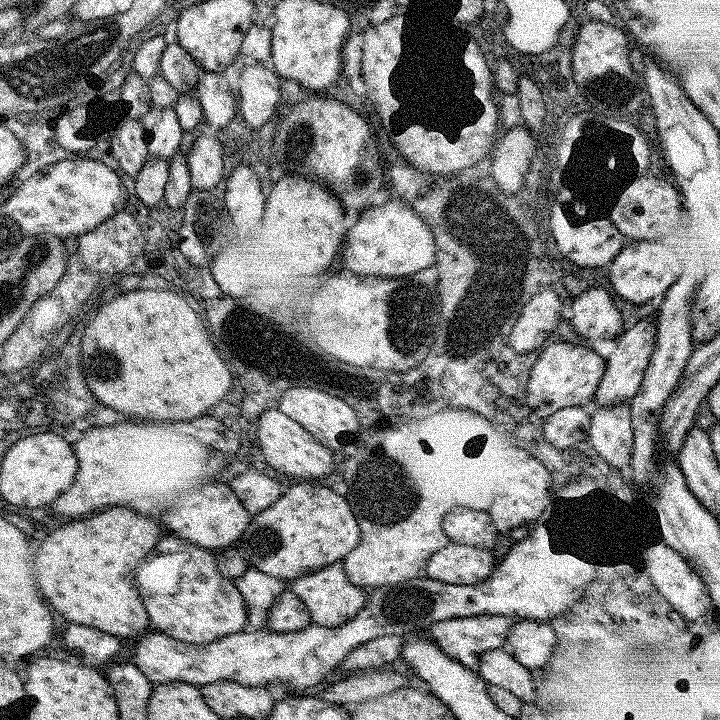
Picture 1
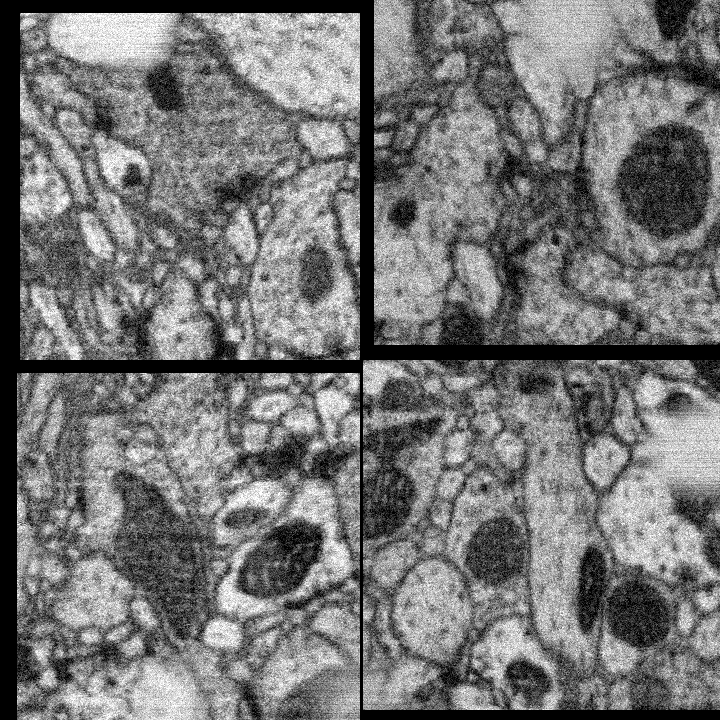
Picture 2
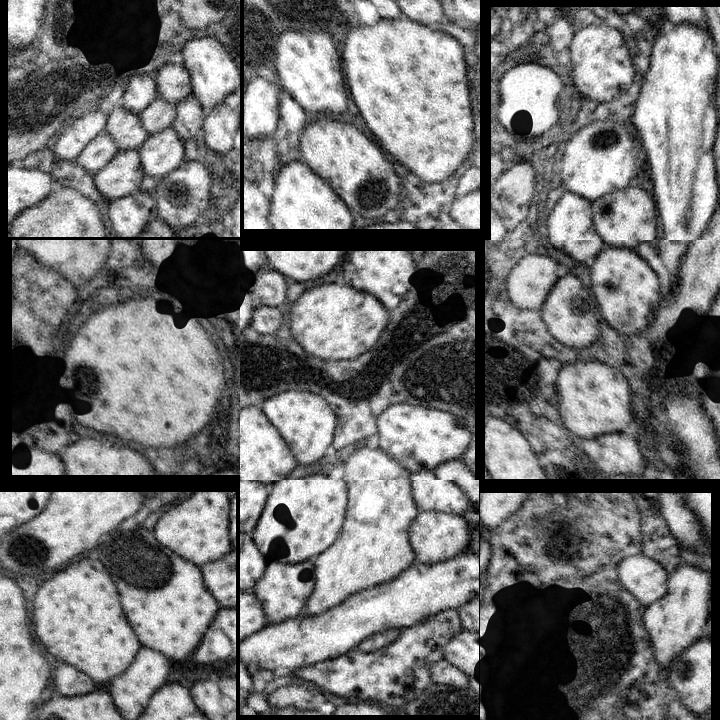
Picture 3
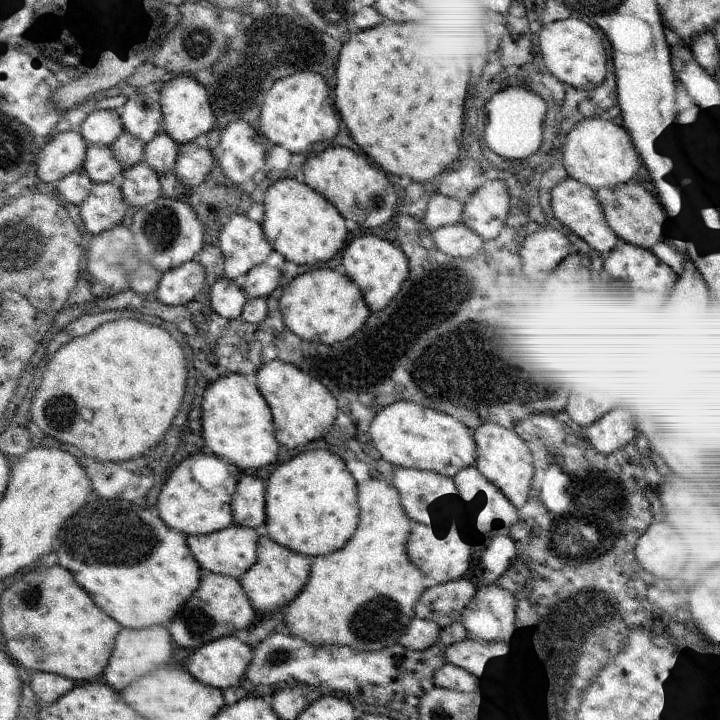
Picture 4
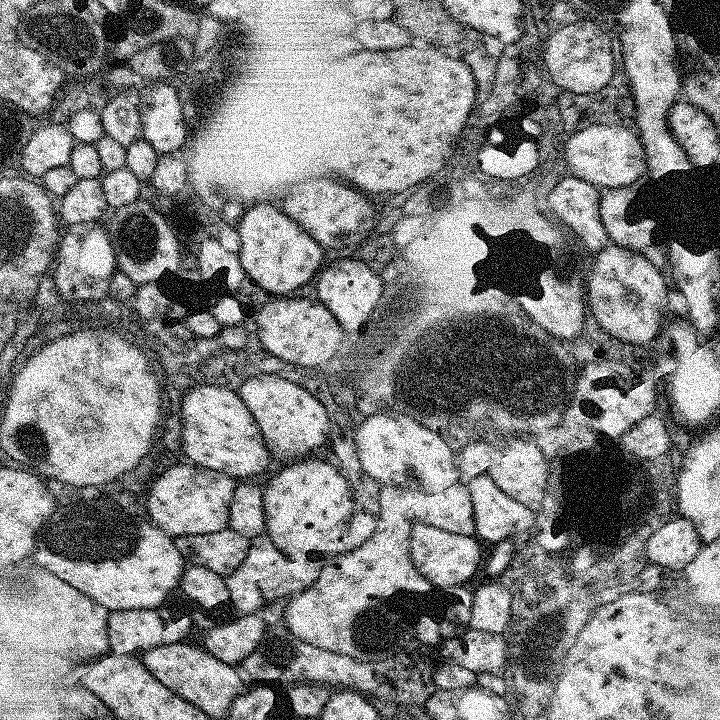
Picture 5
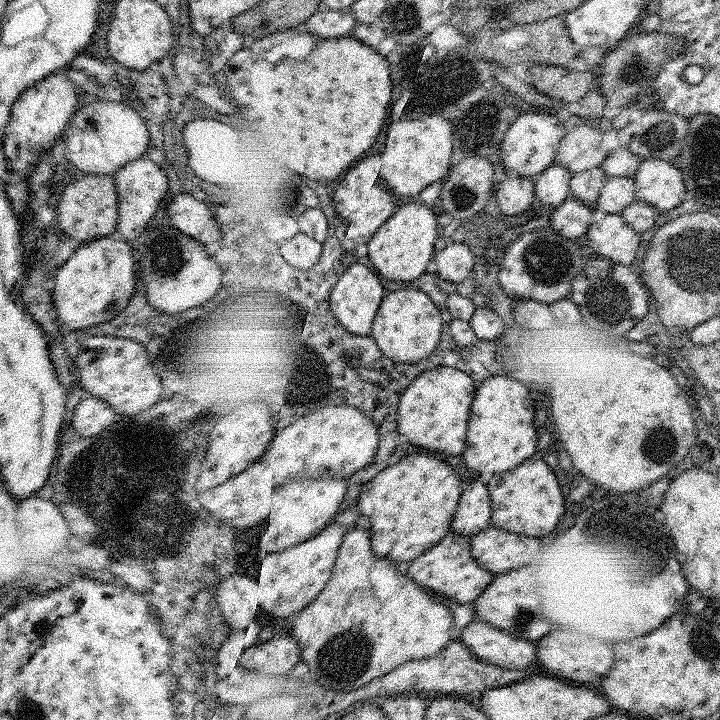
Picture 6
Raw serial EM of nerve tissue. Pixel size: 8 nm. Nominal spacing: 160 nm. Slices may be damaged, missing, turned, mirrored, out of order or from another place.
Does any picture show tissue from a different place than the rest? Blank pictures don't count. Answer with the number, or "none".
2

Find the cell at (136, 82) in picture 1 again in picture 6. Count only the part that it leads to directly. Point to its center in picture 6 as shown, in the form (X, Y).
(616, 195)

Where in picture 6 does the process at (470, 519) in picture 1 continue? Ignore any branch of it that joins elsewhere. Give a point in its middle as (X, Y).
(295, 512)

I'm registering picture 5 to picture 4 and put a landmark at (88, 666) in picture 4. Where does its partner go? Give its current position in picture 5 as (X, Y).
(86, 644)

